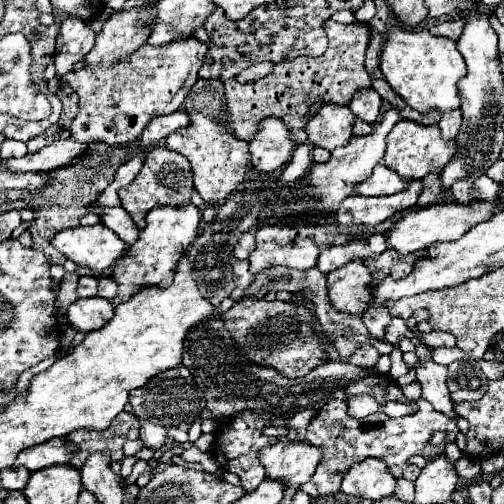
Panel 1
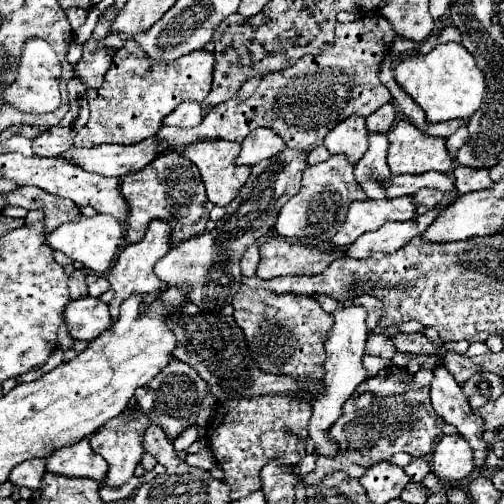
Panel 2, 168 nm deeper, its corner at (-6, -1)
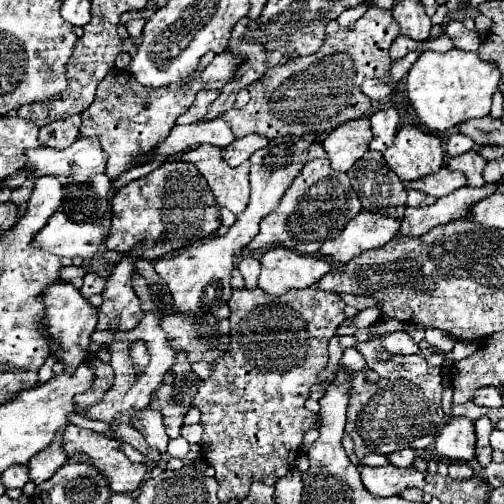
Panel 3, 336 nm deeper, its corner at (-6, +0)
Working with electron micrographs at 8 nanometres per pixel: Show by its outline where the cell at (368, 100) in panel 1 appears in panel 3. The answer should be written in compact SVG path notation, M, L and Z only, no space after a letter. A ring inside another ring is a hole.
M384 108L384 110L374 112L370 116L370 122L372 122L372 132L374 132L370 150L384 152L394 142L394 136L396 136L398 124L400 124L400 116L398 116L396 108Z

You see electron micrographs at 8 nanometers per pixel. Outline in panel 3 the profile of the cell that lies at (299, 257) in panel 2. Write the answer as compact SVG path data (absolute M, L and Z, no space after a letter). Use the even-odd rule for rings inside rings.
M270 248L260 258L262 272L258 288L280 296L292 288L308 288L332 270L330 262L318 256L296 254L286 248Z

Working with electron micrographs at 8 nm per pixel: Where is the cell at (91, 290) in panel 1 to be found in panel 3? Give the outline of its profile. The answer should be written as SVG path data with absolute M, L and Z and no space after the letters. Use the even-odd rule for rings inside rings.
M86 274L86 276L84 276L84 284L82 284L82 288L80 288L80 294L82 294L84 298L90 298L90 296L94 296L94 294L102 294L104 284L106 284L106 280L104 280L102 276Z

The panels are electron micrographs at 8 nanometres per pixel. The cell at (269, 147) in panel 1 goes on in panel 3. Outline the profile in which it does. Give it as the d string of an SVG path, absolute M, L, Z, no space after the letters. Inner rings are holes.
M248 134L244 138L234 140L226 148L222 148L222 154L224 154L226 164L234 168L234 166L240 166L244 160L248 160L252 156L252 152L256 152L256 150L260 150L264 146L268 146L266 138L256 136L256 134Z

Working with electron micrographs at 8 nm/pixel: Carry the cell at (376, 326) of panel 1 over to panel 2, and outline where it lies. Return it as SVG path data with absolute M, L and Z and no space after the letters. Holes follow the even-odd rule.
M360 295L358 299L356 299L356 303L358 305L364 305L366 309L368 309L368 319L366 319L366 325L368 325L368 329L374 329L374 327L378 327L378 321L380 321L380 317L382 317L382 303L380 303L380 299L376 299L376 297L372 297L372 295Z

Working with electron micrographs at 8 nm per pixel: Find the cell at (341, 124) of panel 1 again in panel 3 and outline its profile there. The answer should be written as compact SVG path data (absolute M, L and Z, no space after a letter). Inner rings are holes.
M360 118L346 122L344 126L338 126L330 136L322 142L330 166L340 172L348 172L358 158L364 156L368 150L368 144L372 140L372 130L370 130L370 120Z

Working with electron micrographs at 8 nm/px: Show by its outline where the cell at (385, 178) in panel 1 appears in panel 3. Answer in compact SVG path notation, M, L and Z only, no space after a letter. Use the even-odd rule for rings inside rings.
M442 166L440 172L436 172L436 174L424 176L420 180L414 180L408 184L408 188L416 188L416 190L426 192L426 194L436 196L436 198L446 196L446 194L450 194L462 186L466 186L464 174L460 174L458 170L448 170L446 166Z

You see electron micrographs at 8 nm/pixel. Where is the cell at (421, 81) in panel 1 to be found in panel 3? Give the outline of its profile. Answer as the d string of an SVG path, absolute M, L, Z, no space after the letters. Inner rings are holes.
M426 50L412 64L406 76L406 92L420 120L432 132L444 132L466 120L488 116L500 76L500 68L496 64L482 62L476 52L450 50L440 54Z

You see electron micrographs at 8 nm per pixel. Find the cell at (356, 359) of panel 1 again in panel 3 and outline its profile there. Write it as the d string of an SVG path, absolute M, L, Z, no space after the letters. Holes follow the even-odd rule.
M392 332L382 336L380 340L390 354L416 354L420 350L418 342L414 342L408 332Z

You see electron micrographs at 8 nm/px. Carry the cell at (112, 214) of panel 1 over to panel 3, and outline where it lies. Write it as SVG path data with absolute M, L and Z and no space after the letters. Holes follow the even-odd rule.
M78 138L66 150L28 150L26 170L32 170L36 176L52 174L62 184L84 184L92 176L102 174L106 170L106 154L102 152L98 138Z

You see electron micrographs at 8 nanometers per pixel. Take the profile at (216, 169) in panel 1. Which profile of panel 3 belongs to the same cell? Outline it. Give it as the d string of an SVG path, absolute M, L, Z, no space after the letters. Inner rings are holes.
M210 144L184 152L182 160L192 162L200 170L200 174L208 180L208 186L220 206L228 208L234 214L240 214L248 206L250 162L230 168L230 166L226 166L226 162L222 158L220 148L210 146Z

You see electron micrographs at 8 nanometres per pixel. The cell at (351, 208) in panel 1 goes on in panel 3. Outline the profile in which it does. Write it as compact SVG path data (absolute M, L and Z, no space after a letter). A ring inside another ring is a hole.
M362 210L348 222L342 234L334 240L326 240L318 250L318 256L328 256L336 266L350 262L366 250L384 246L400 230L400 220Z

